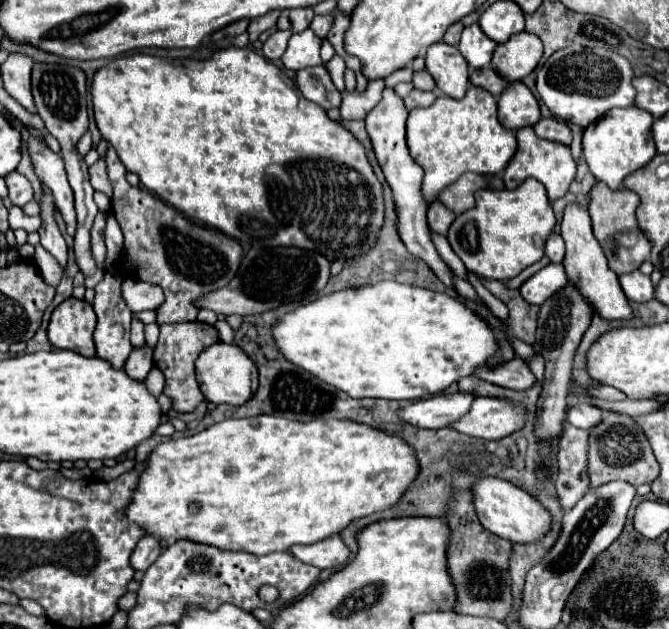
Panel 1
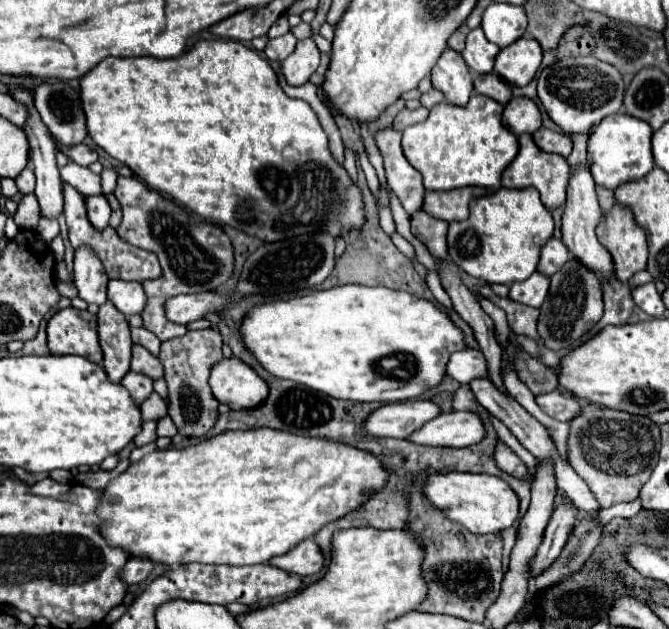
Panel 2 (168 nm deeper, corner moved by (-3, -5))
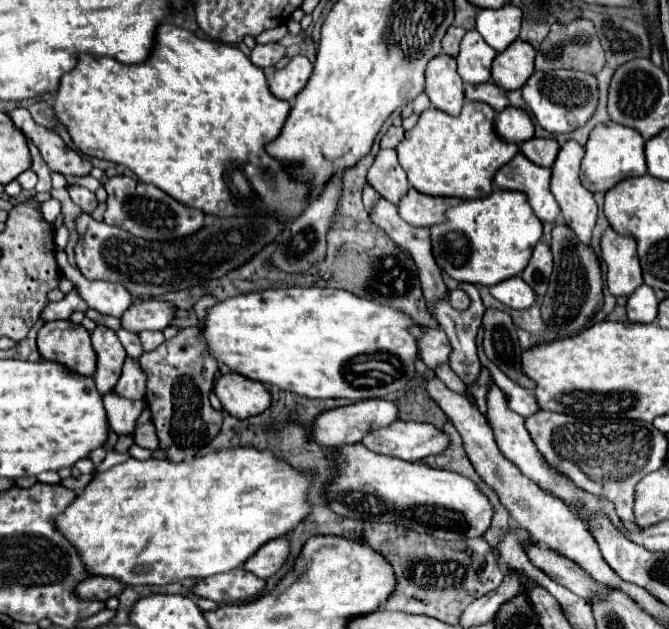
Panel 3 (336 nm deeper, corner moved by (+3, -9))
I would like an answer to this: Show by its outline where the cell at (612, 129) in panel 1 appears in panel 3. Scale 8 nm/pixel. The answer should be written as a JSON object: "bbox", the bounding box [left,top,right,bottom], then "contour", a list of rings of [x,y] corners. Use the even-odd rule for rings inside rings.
{"bbox":[580,122,646,192],"contour":[[[604,122],[596,124],[590,132],[590,138],[586,142],[586,154],[582,158],[582,170],[580,180],[586,190],[590,192],[606,192],[612,186],[616,186],[624,178],[646,174],[646,162],[644,162],[644,138],[640,138],[640,132],[620,126],[616,122]]]}

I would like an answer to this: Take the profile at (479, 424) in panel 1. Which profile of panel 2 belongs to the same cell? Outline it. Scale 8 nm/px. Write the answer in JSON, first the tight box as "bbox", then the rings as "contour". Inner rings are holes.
{"bbox":[408,412,486,446],"contour":[[[448,412],[426,422],[408,440],[426,446],[472,446],[486,438],[486,428],[476,412]]]}

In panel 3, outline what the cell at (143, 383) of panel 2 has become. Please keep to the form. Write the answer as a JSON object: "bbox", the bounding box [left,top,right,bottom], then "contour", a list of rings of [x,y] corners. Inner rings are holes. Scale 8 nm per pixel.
{"bbox":[104,392,144,436],"contour":[[[110,392],[104,396],[104,408],[106,408],[110,430],[116,432],[118,436],[130,436],[136,430],[136,420],[144,410],[144,402],[126,400]]]}

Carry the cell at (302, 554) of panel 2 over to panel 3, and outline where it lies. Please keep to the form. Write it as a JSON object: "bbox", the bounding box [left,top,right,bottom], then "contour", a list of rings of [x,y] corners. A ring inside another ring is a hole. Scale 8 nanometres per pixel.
{"bbox":[244,538,288,578],"contour":[[[274,538],[272,542],[266,542],[252,558],[250,562],[244,564],[244,570],[256,574],[258,578],[268,578],[272,574],[276,574],[284,560],[288,556],[288,540],[282,538]]]}

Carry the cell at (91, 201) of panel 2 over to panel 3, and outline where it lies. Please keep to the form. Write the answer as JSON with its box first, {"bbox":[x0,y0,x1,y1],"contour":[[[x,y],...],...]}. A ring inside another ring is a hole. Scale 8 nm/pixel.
{"bbox":[68,186,96,212],"contour":[[[68,186],[68,192],[70,192],[70,198],[72,198],[72,202],[74,204],[78,204],[84,212],[92,212],[94,208],[96,208],[96,196],[90,192],[90,190],[86,190],[84,186]]]}

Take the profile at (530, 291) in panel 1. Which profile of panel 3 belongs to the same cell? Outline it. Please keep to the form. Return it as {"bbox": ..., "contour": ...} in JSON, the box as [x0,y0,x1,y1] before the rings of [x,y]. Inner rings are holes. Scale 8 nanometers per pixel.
{"bbox":[490,276,536,308],"contour":[[[514,276],[514,278],[508,278],[504,282],[494,284],[490,288],[490,292],[496,300],[500,300],[502,304],[506,304],[510,308],[528,308],[536,300],[534,290],[520,276]]]}

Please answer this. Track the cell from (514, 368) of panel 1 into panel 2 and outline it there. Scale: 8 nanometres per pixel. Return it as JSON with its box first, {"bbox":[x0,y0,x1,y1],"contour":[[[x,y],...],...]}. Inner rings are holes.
{"bbox":[448,348,488,384],"contour":[[[466,348],[464,352],[454,352],[448,362],[448,376],[460,384],[470,384],[474,378],[488,378],[486,358],[480,350]]]}

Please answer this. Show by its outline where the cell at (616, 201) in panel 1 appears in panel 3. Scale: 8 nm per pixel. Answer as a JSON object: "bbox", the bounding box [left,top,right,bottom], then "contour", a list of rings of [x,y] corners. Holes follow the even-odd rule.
{"bbox":[602,228,642,296],"contour":[[[608,228],[602,236],[602,258],[608,266],[608,288],[614,296],[630,296],[642,280],[636,242]]]}

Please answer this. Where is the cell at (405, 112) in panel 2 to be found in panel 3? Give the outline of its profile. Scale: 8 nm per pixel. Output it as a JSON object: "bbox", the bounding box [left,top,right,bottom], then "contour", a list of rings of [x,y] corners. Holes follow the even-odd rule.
{"bbox":[380,126,404,148],"contour":[[[390,126],[388,132],[380,140],[380,148],[396,148],[402,142],[402,138],[404,138],[404,130],[396,128],[396,126]]]}

